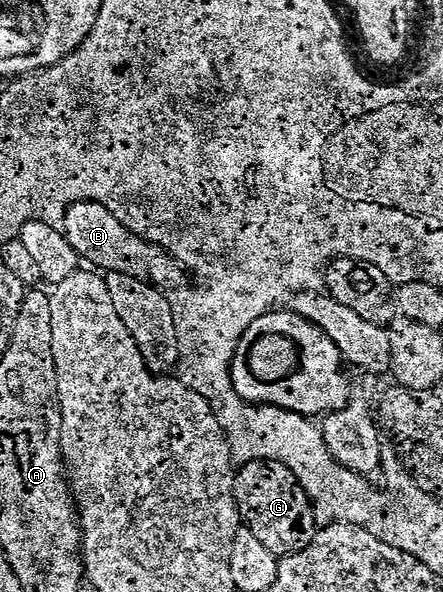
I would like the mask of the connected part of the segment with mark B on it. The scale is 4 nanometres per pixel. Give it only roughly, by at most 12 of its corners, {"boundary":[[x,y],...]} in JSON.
{"boundary":[[80,201],[63,232],[82,262],[162,291],[179,263],[107,207]]}

